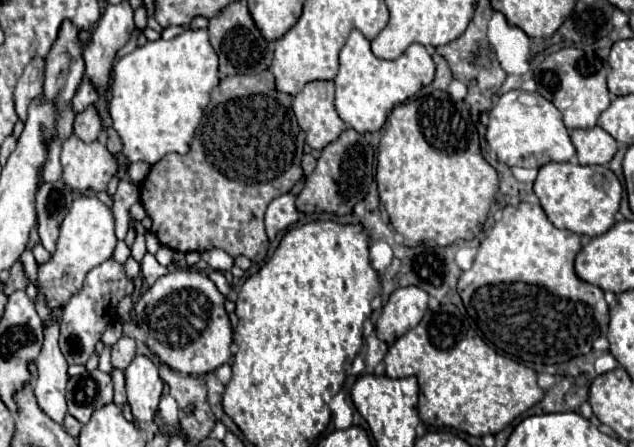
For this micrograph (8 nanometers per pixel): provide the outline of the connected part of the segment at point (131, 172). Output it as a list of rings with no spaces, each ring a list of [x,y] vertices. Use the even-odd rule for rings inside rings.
[[[139,161],[139,163],[131,163],[129,169],[127,169],[127,175],[129,175],[129,179],[131,179],[135,185],[141,185],[143,179],[147,177],[149,169],[151,169],[149,163],[143,163],[143,161]]]

